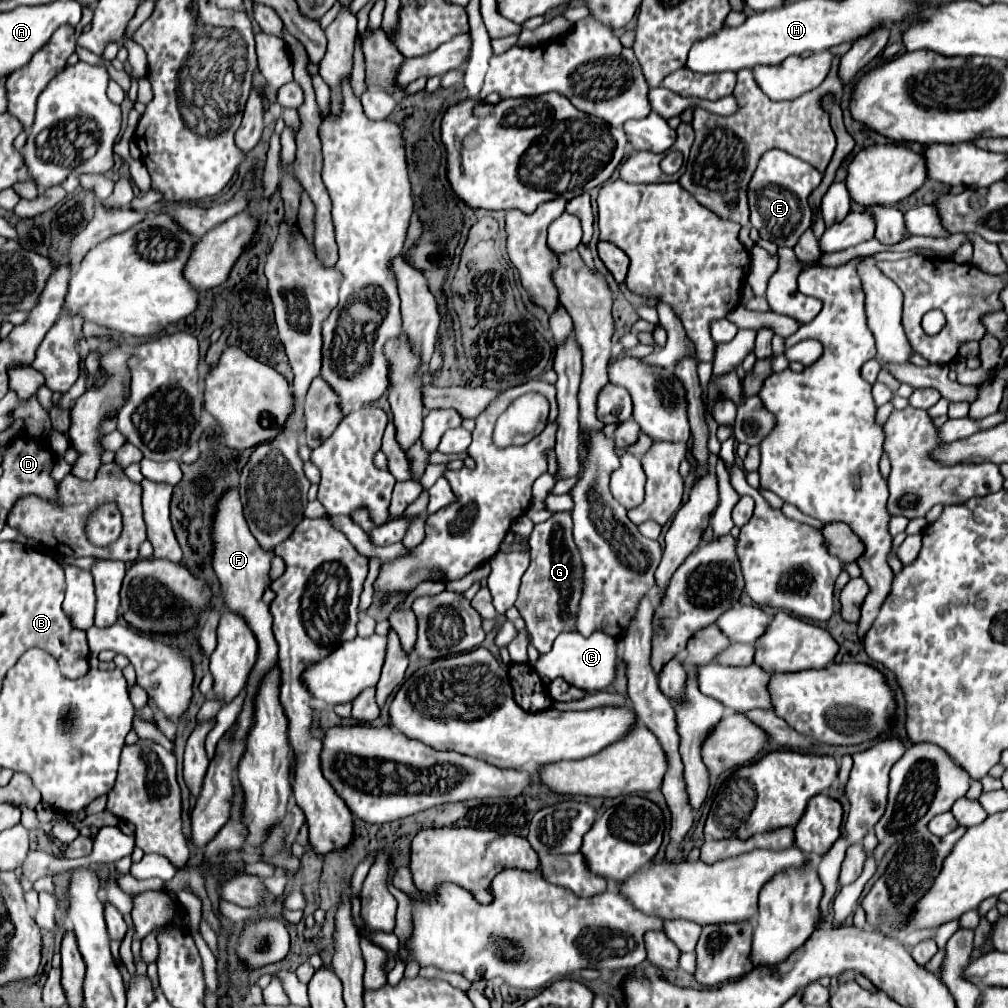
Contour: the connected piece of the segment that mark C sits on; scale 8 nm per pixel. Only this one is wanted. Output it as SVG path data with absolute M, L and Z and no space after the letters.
M562 631L548 653L540 653L540 657L532 663L538 675L554 681L564 679L568 685L574 685L578 689L584 689L588 693L600 691L608 687L616 679L616 661L618 661L618 649L616 639L606 633L592 633L590 637L582 637L578 631Z

